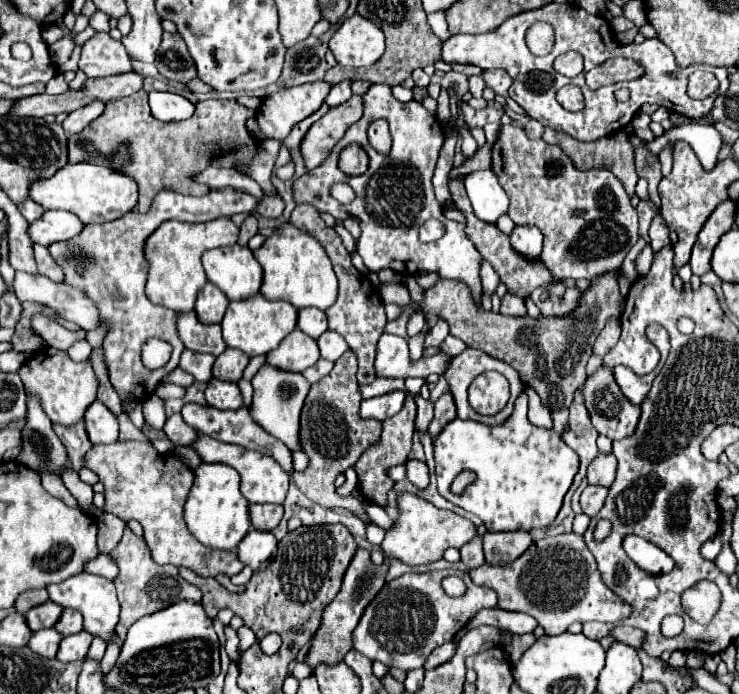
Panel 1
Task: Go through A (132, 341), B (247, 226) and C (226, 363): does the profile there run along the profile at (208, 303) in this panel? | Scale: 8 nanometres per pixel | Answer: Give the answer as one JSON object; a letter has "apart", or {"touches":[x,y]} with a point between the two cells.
{"A":"apart","B":"apart","C":"apart"}

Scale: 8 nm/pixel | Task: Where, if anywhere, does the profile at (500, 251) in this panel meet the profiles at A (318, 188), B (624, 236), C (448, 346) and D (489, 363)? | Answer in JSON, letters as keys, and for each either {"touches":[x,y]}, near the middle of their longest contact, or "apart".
{"A":{"touches":[473,244]},"B":{"touches":[547,269]},"C":"apart","D":"apart"}

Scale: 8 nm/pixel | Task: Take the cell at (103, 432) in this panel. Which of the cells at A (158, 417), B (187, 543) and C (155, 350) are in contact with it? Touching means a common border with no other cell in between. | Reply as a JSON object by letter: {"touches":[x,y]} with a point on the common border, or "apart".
{"A":"apart","B":{"touches":[105,444]},"C":"apart"}

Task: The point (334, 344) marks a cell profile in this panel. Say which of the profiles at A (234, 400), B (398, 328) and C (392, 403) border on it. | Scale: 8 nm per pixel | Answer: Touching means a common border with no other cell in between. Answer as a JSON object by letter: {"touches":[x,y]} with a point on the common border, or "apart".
{"A":"apart","B":"apart","C":"apart"}

